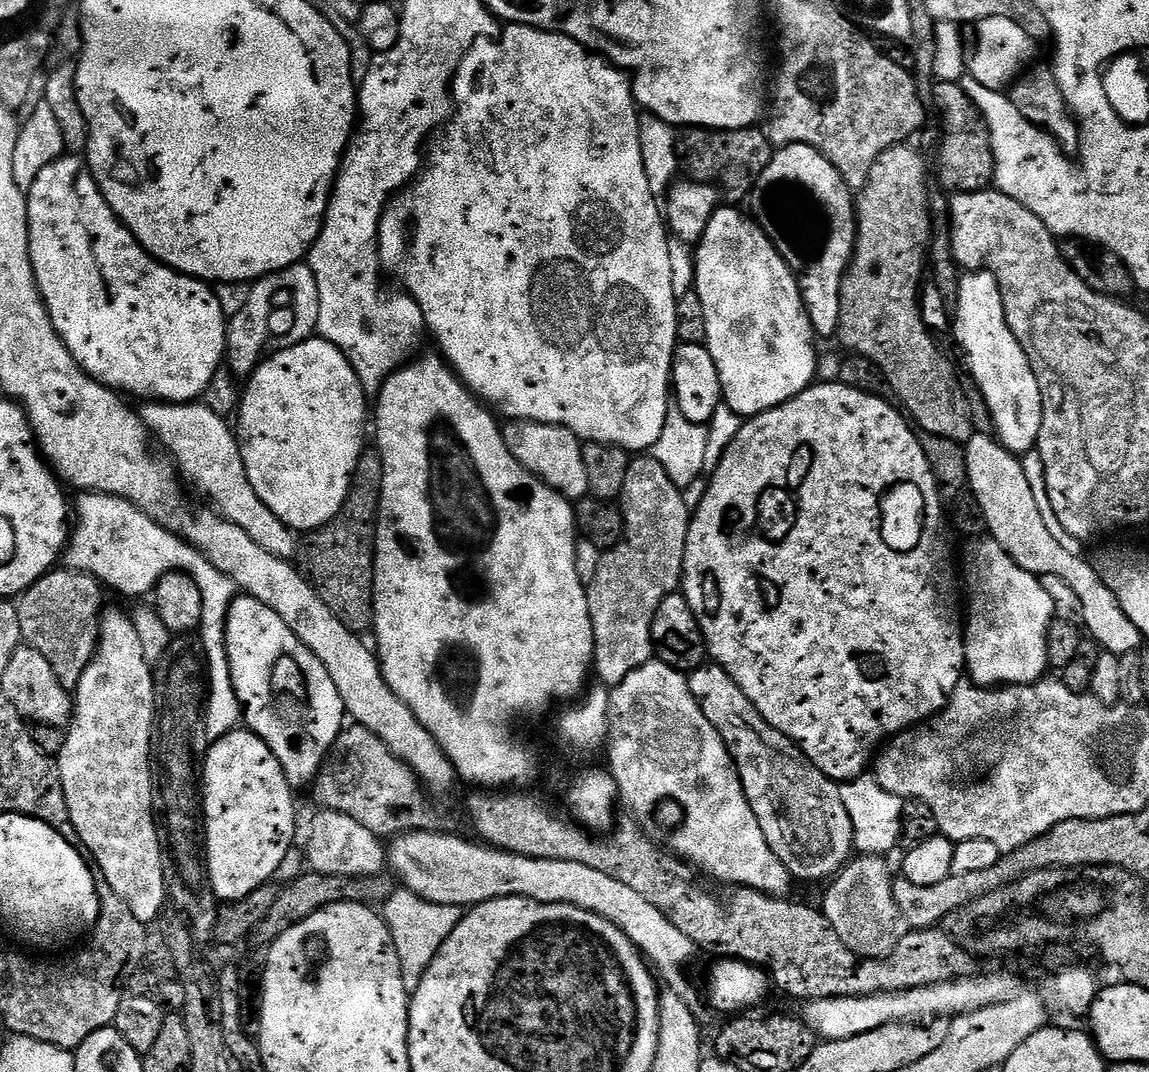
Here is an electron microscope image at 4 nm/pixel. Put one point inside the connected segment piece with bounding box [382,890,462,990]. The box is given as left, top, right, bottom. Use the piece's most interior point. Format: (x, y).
(419, 927)

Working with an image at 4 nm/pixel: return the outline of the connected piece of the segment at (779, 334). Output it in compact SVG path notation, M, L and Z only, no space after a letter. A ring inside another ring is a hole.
M721 206L710 218L706 230L702 234L700 243L694 248L695 261L695 285L694 294L702 302L702 314L706 322L706 347L710 358L714 358L714 364L720 375L721 390L723 392L723 403L730 406L742 418L751 418L762 414L771 408L780 410L787 405L788 401L793 400L798 394L802 394L811 388L818 376L818 355L816 356L816 344L818 335L812 328L811 319L808 316L807 308L803 302L803 296L799 290L796 276L791 272L790 266L786 264L778 250L773 246L770 238L756 224L752 217L743 212L740 213L736 206Z

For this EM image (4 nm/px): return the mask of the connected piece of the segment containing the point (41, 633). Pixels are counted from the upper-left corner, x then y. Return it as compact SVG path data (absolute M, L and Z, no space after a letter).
M53 570L36 581L27 592L19 597L16 604L23 643L41 652L52 663L54 674L58 674L62 686L69 690L75 689L76 683L82 678L84 667L96 653L96 644L100 641L100 613L102 611L100 592L102 593L100 581L87 576L84 572Z

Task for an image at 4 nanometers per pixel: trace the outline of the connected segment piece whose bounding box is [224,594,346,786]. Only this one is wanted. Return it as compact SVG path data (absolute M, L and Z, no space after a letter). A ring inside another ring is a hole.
M247 594L237 595L228 607L228 620L224 624L224 645L228 651L232 688L240 703L243 723L258 738L262 738L266 746L270 746L289 784L311 785L324 757L328 755L328 749L340 737L346 724L344 703L338 694L338 686L334 686L334 678L330 678L326 666L322 666L318 657L296 637L294 630L290 630L286 622L282 622L282 618L278 618L278 614L274 614L274 610L270 610L270 606Z

